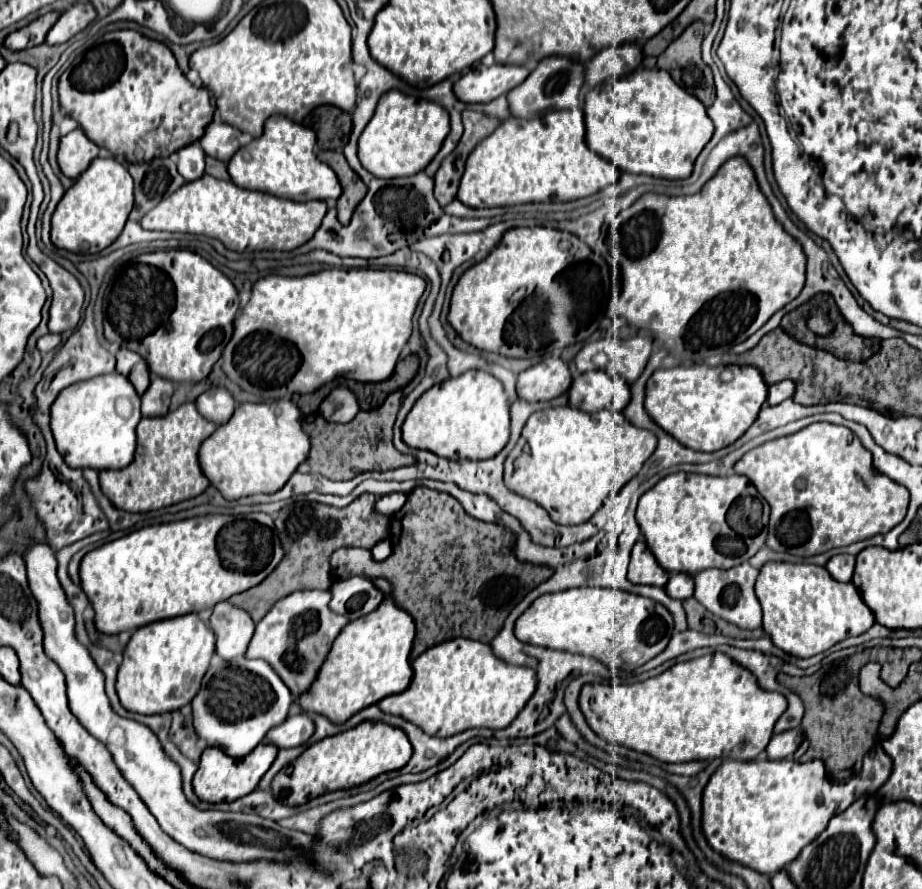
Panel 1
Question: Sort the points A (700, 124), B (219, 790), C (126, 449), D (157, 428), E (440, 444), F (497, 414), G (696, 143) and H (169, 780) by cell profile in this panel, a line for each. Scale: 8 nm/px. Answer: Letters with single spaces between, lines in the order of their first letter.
A G
B
C
D
E F
H

